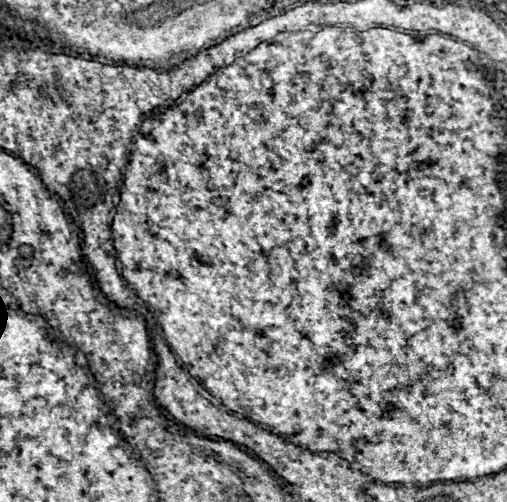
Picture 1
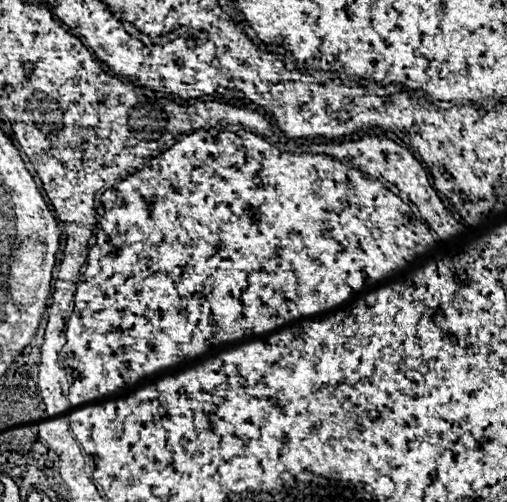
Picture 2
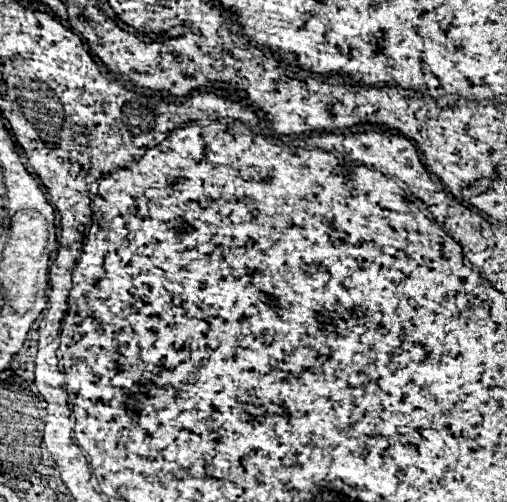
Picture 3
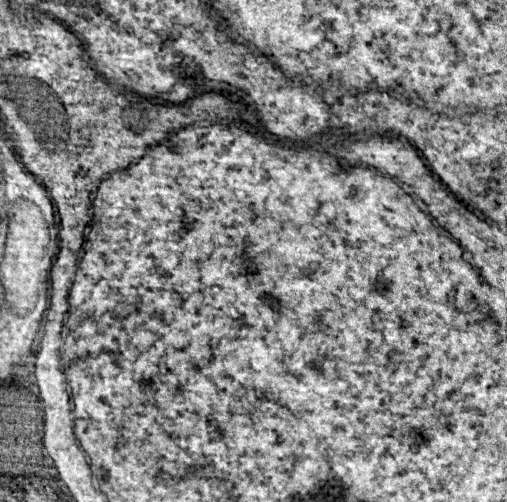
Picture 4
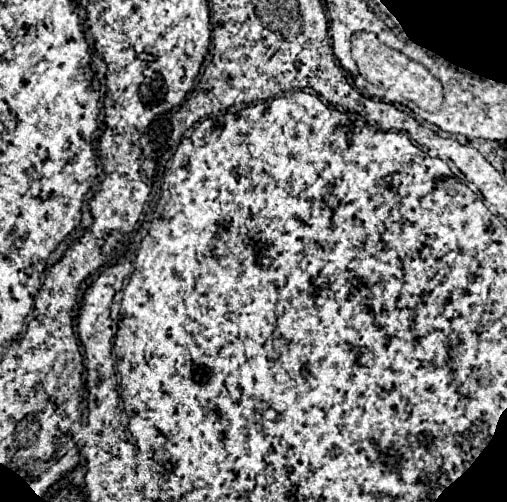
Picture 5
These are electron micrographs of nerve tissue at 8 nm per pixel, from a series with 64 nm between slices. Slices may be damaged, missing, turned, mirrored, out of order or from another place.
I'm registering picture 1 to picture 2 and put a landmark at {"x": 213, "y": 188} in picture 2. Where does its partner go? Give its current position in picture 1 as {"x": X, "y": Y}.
{"x": 170, "y": 228}

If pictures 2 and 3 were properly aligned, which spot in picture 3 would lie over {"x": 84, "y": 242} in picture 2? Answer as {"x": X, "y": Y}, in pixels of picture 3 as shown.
{"x": 79, "y": 230}

